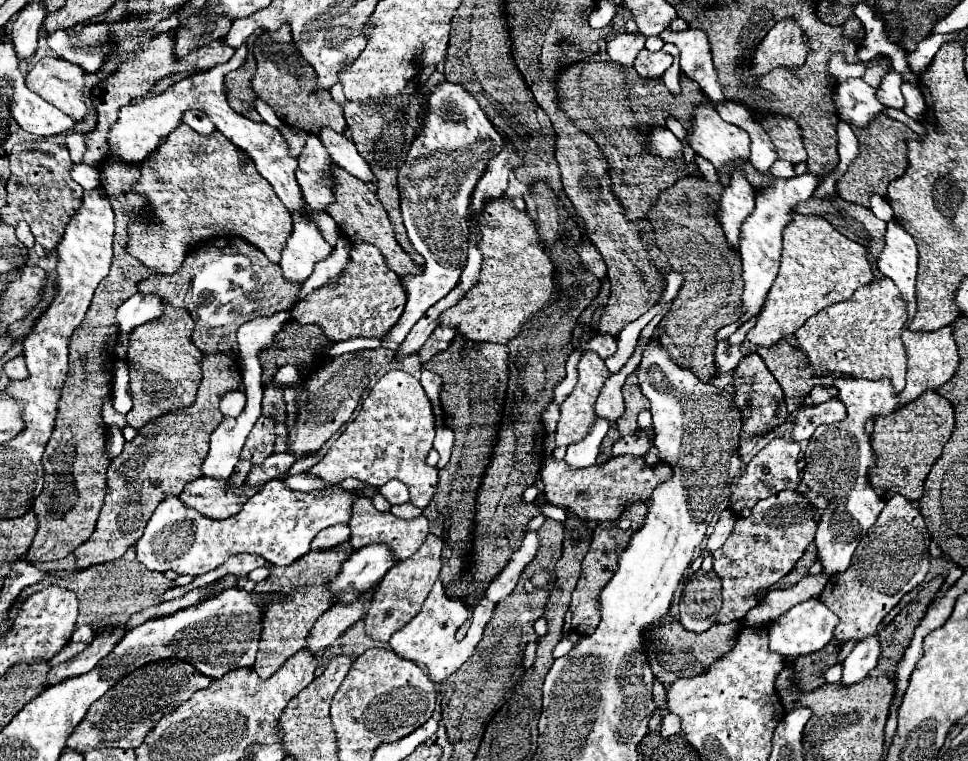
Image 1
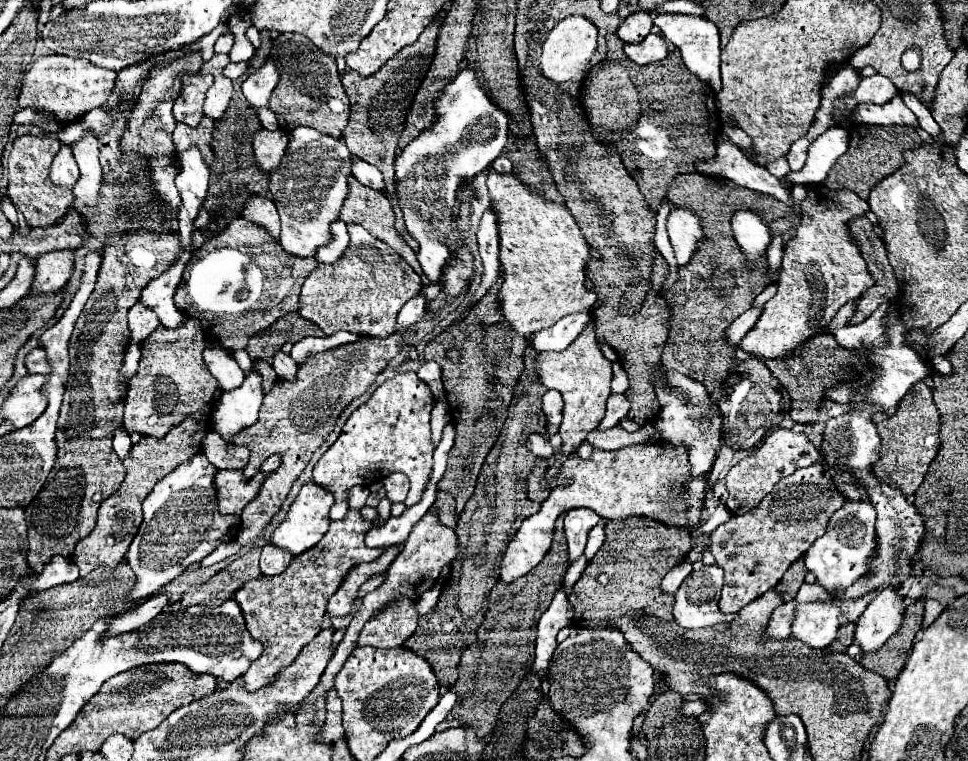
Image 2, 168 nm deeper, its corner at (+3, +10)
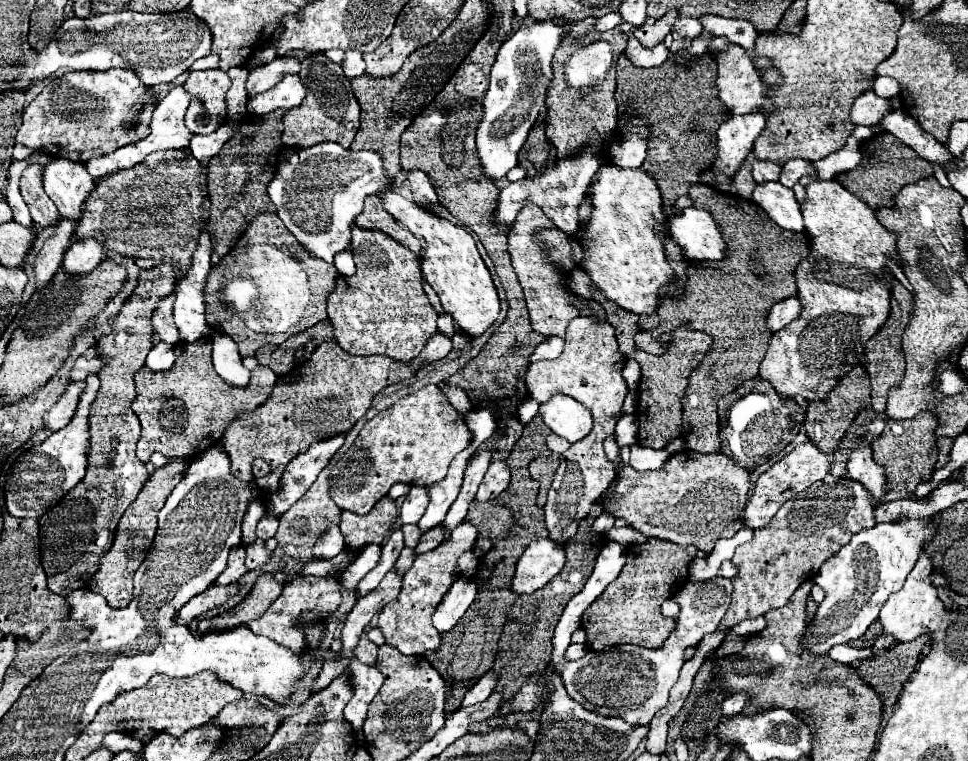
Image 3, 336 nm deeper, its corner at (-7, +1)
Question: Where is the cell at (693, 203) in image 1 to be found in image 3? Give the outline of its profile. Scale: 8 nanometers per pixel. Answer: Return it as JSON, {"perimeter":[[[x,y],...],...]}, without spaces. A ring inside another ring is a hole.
{"perimeter":[[[693,184],[689,188],[693,206],[705,208],[721,226],[727,242],[727,258],[709,264],[689,264],[685,292],[679,298],[665,298],[657,310],[659,326],[655,330],[639,331],[635,337],[637,350],[653,355],[662,355],[666,346],[659,335],[677,330],[681,324],[689,324],[693,330],[703,330],[713,338],[711,352],[705,356],[701,366],[691,374],[685,400],[683,400],[683,426],[681,438],[685,446],[701,452],[719,452],[719,424],[717,424],[717,400],[723,394],[733,392],[745,380],[759,374],[759,364],[767,352],[769,338],[773,336],[767,328],[769,308],[797,292],[795,268],[807,256],[809,246],[803,242],[799,232],[779,228],[757,204],[743,200],[733,194],[717,192],[705,184]],[[753,258],[765,266],[765,278],[759,280],[751,272]]]}

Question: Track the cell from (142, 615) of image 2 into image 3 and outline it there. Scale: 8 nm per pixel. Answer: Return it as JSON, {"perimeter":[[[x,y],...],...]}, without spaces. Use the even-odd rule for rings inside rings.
{"perimeter":[[[215,584],[213,588],[209,588],[209,590],[205,590],[203,594],[195,596],[185,608],[181,608],[181,618],[179,618],[179,622],[191,624],[191,622],[193,622],[195,618],[199,618],[203,612],[213,610],[213,608],[225,604],[227,600],[231,600],[235,594],[239,594],[239,590],[241,590],[241,586],[237,586],[237,584],[233,584],[233,586],[219,586],[219,584]]]}

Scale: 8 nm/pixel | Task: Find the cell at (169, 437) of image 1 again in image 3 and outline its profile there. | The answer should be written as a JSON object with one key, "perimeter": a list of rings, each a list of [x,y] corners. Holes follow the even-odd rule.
{"perimeter":[[[175,458],[175,460],[171,460],[169,466],[157,468],[155,474],[151,476],[151,480],[139,492],[137,500],[121,516],[113,548],[101,558],[99,572],[93,576],[91,586],[89,586],[93,592],[107,598],[111,608],[125,608],[131,602],[131,598],[133,598],[133,576],[135,576],[137,568],[141,566],[141,562],[145,560],[145,556],[147,556],[147,552],[151,548],[151,542],[155,538],[157,514],[163,508],[169,492],[173,492],[173,488],[183,480],[189,462],[191,462],[191,458]]]}

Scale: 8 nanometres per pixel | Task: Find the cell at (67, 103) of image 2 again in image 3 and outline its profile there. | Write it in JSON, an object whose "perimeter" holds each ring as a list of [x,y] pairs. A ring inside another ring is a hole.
{"perimeter":[[[103,70],[103,72],[65,74],[61,78],[55,78],[49,86],[43,88],[43,92],[39,92],[35,96],[35,100],[29,106],[25,106],[23,124],[21,124],[15,140],[37,152],[51,154],[53,158],[67,158],[67,160],[85,164],[91,158],[105,156],[127,144],[135,144],[137,140],[143,140],[149,134],[153,108],[157,106],[157,102],[145,102],[139,112],[133,112],[133,106],[145,94],[147,94],[147,86],[137,78],[137,74],[133,70]],[[131,112],[133,112],[133,118],[127,120],[127,116]]]}

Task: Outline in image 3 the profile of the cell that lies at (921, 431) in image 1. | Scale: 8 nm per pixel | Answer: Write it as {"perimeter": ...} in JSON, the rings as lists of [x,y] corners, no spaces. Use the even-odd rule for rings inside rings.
{"perimeter":[[[921,412],[913,420],[903,420],[895,422],[889,420],[885,432],[873,440],[873,456],[877,464],[885,468],[885,478],[889,484],[889,492],[875,502],[875,504],[885,504],[891,500],[901,500],[901,498],[911,498],[915,488],[921,482],[929,482],[933,472],[935,472],[935,462],[937,462],[937,418],[931,412]]]}

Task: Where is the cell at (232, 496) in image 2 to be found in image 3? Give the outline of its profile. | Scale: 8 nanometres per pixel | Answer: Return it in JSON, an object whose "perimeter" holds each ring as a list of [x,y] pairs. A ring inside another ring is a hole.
{"perimeter":[[[251,502],[249,504],[249,510],[245,514],[245,520],[243,520],[243,546],[249,546],[257,540],[257,534],[255,534],[255,528],[257,528],[257,522],[265,516],[265,508],[261,502]]]}

